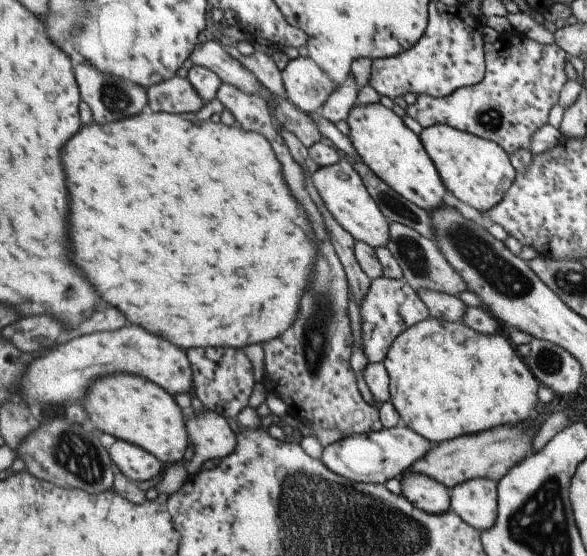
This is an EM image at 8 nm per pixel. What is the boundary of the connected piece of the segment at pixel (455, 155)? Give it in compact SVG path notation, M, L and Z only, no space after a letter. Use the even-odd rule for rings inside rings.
M432 124L422 128L418 140L444 187L458 201L474 208L479 213L500 202L506 189L512 186L515 170L510 165L504 150L494 142L483 140L468 132L455 130L444 124Z

